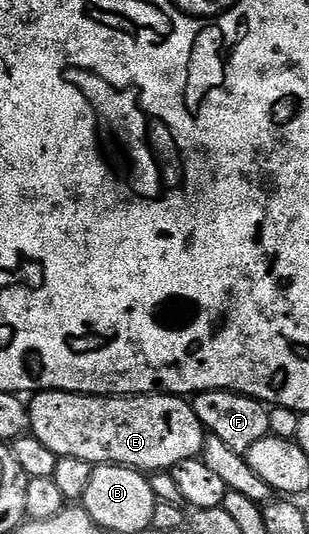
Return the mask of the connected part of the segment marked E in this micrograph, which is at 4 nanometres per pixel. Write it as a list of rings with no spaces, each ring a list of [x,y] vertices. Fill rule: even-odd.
[[[47,390],[46,392],[34,392],[28,397],[27,411],[29,414],[29,432],[35,438],[39,438],[39,442],[43,442],[43,446],[47,446],[47,450],[52,450],[59,458],[62,456],[66,456],[67,458],[83,458],[83,462],[91,462],[95,466],[98,464],[118,464],[124,468],[136,468],[138,472],[156,474],[158,472],[169,472],[176,464],[184,460],[196,460],[205,451],[205,442],[207,439],[205,427],[199,422],[192,403],[188,399],[179,396],[168,394],[150,394],[148,396],[88,396],[82,392]]]

